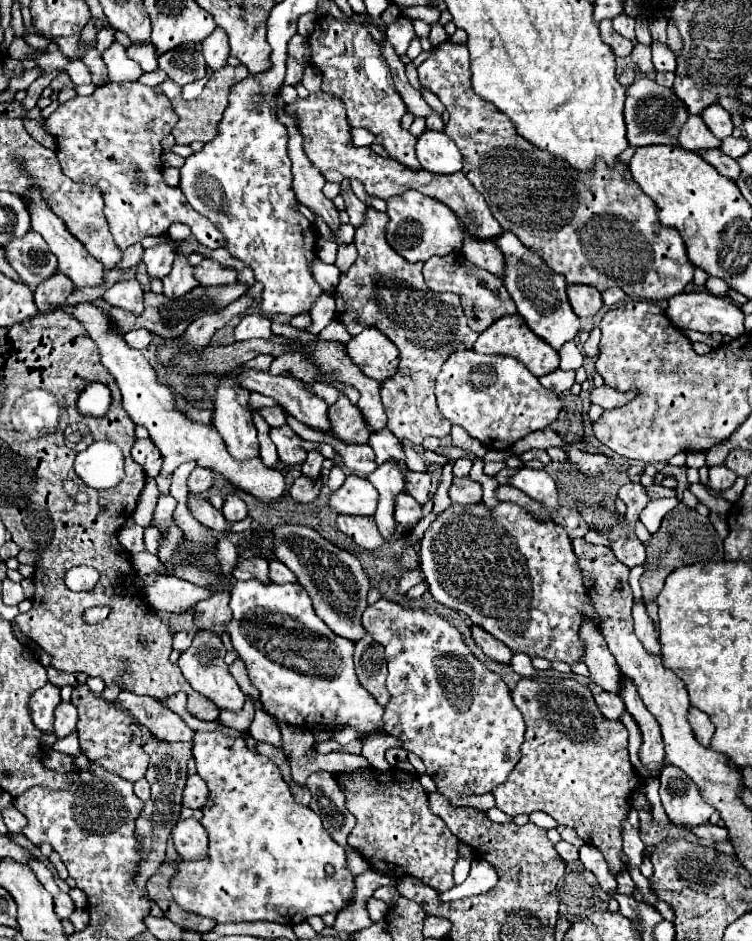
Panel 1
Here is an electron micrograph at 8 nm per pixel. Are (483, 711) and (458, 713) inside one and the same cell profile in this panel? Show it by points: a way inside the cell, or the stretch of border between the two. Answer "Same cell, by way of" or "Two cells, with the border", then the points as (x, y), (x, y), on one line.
Same cell, by way of (471, 716)

